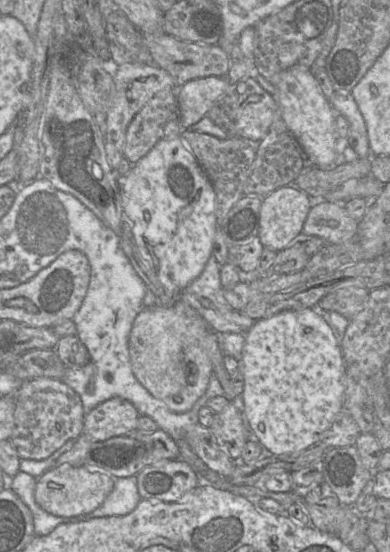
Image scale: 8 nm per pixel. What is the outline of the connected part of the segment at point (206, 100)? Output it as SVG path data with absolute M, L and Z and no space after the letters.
M208 76L192 79L177 91L180 124L184 130L207 115L213 104L231 91L226 77Z

